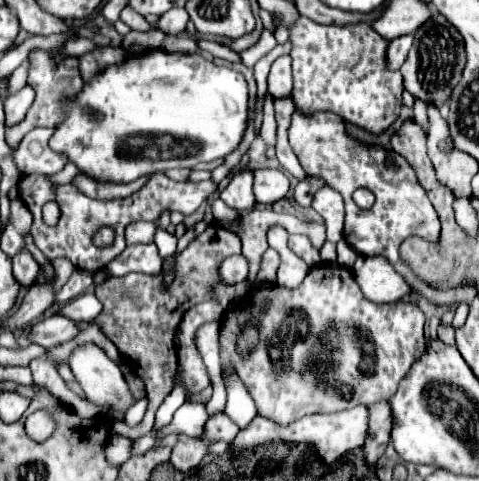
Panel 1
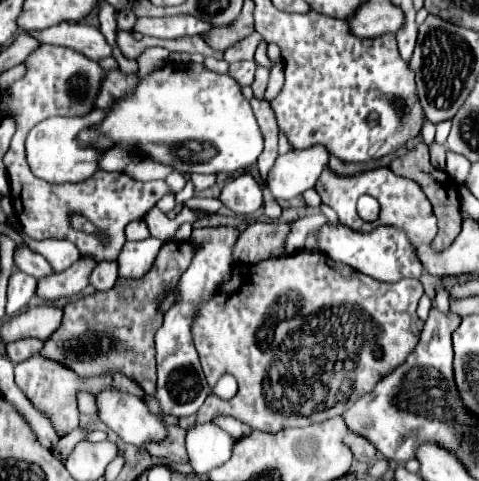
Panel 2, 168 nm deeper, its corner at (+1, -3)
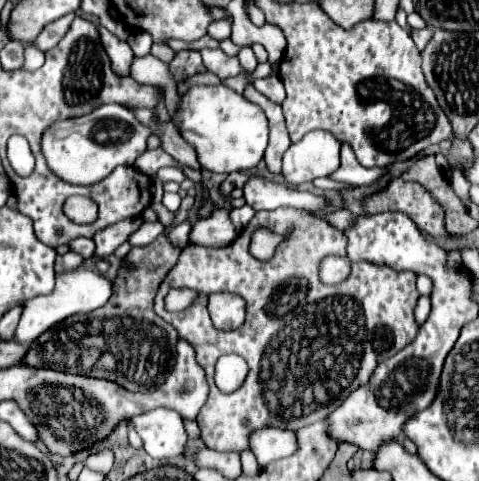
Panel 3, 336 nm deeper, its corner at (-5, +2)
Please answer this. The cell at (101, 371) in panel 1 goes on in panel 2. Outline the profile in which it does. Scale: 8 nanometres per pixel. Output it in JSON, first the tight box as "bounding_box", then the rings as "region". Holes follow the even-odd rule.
{"bounding_box":[97,389,167,447],"region":[[[107,389],[97,395],[97,405],[99,405],[99,419],[111,427],[121,441],[135,445],[135,447],[145,447],[147,443],[161,443],[167,439],[167,425],[161,415],[153,413],[141,399],[133,395],[125,395],[117,389]]]}

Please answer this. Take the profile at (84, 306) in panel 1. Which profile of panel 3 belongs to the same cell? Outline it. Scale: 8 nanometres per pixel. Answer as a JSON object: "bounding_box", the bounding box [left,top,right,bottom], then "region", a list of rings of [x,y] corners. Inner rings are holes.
{"bounding_box":[14,268,111,345],"region":[[[75,268],[63,274],[55,276],[55,288],[51,294],[47,296],[39,296],[39,298],[31,298],[31,302],[25,302],[25,310],[21,314],[21,322],[15,331],[14,340],[25,345],[31,344],[35,338],[39,338],[39,334],[47,332],[51,326],[63,322],[65,318],[79,314],[79,312],[91,312],[99,306],[103,306],[111,296],[111,288],[109,288],[109,280],[105,280],[103,276],[87,270],[87,268]]]}

